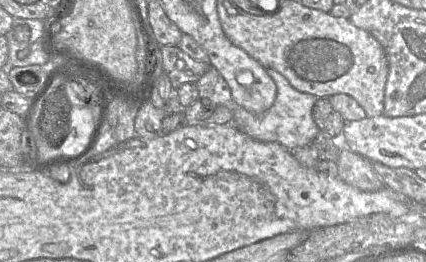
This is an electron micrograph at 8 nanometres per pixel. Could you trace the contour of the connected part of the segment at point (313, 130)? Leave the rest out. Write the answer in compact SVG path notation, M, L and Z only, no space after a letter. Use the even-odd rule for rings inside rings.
M266 68L268 75L277 86L276 99L266 112L252 113L242 107L233 112L232 124L255 140L277 142L288 150L310 145L321 131L314 121L312 110L317 97L310 93L296 90L278 71Z

